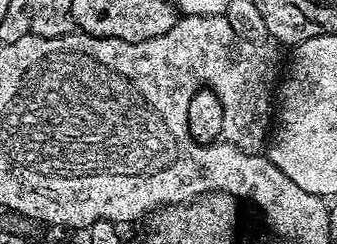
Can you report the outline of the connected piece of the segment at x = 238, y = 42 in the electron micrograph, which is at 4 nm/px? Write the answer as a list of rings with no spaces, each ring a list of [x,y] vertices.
[[[229,22],[226,30],[230,30],[230,38],[226,38],[226,42],[218,42],[218,50],[214,50],[214,58],[210,58],[214,66],[210,66],[210,74],[202,74],[202,82],[198,85],[220,96],[224,111],[223,139],[241,151],[258,154],[269,141],[274,121],[278,75],[273,45],[264,40],[239,36]]]

